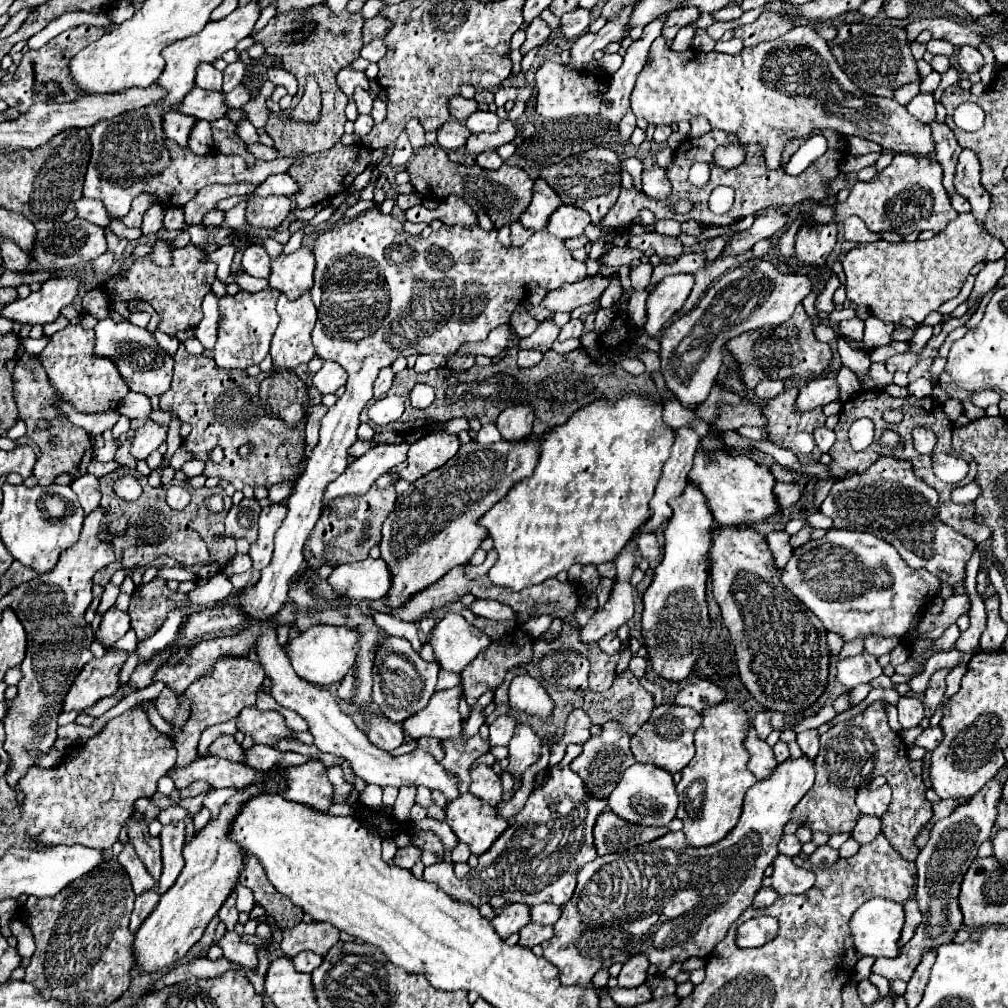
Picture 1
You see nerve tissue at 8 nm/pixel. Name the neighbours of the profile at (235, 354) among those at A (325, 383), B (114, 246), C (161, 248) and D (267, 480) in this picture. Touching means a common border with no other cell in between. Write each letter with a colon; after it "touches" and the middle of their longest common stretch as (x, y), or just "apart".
A: apart
B: apart
C: apart
D: touches (225, 368)

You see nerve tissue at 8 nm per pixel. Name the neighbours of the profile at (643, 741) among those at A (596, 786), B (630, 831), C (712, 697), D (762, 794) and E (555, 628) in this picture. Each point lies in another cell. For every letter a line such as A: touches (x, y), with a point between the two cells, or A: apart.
A: touches (631, 749)
B: apart
C: touches (688, 706)
D: apart
E: apart

